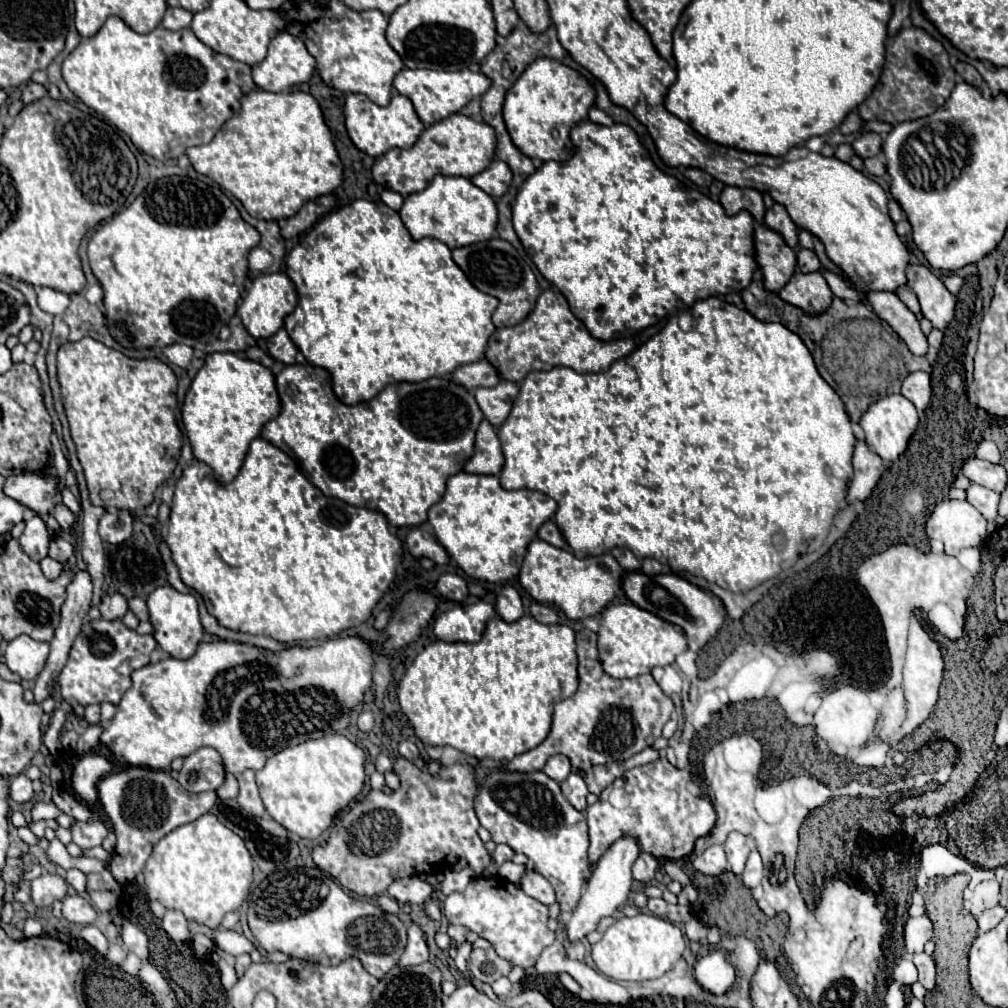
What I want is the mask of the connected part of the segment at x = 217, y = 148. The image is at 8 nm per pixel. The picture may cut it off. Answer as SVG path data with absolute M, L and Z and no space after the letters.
M253 90L241 96L241 110L233 114L219 134L209 144L187 148L187 156L191 166L199 172L215 180L221 188L229 190L245 210L259 220L283 220L309 202L323 194L333 192L343 178L343 166L339 162L331 132L323 120L321 108L311 94L305 92L263 92Z

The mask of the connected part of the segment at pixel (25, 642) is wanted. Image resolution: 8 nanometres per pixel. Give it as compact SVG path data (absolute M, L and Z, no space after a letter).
M23 634L7 644L5 664L21 680L33 680L43 670L47 654L49 654L47 642L39 642Z

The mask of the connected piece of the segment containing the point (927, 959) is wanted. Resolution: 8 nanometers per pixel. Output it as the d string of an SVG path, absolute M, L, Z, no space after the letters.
M921 952L921 954L915 954L913 962L919 970L919 982L927 990L933 990L935 988L935 960L933 960L933 956L929 956L927 952Z

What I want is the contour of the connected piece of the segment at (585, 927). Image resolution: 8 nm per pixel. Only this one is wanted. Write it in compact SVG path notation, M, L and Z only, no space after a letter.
M621 838L617 840L599 860L599 864L595 866L587 888L577 904L577 908L573 910L569 922L567 922L567 934L571 940L581 940L583 936L587 936L589 932L593 932L597 928L597 922L605 916L611 916L617 908L621 908L625 904L625 900L629 898L631 892L631 884L633 884L633 876L631 876L631 864L635 862L635 858L639 856L639 848L633 842L633 838Z

